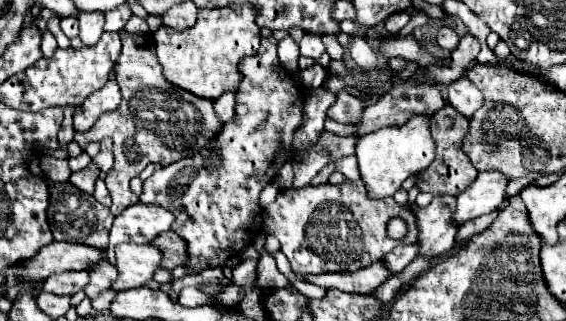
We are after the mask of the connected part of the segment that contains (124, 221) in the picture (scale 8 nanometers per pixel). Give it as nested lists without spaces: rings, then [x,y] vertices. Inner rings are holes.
[[[131,204],[129,210],[121,212],[111,228],[111,240],[106,251],[107,260],[115,265],[114,247],[119,242],[135,242],[135,244],[149,244],[159,232],[169,230],[173,224],[173,214],[161,206],[147,206],[147,204]]]

